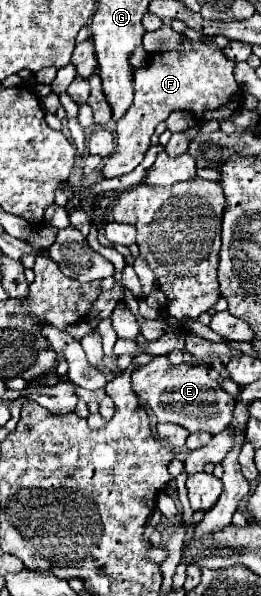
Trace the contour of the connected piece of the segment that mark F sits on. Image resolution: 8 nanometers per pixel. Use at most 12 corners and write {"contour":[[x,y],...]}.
{"contour":[[184,39],[134,69],[104,177],[128,175],[172,111],[228,121],[242,105],[234,61]]}

